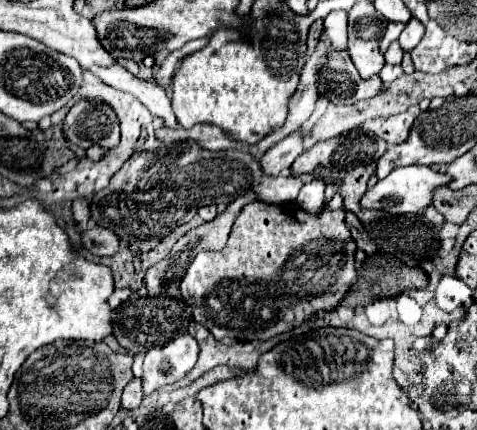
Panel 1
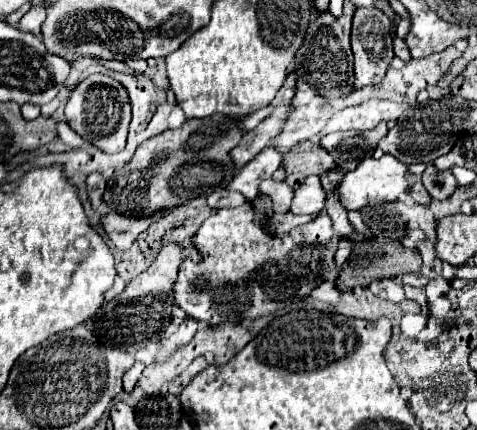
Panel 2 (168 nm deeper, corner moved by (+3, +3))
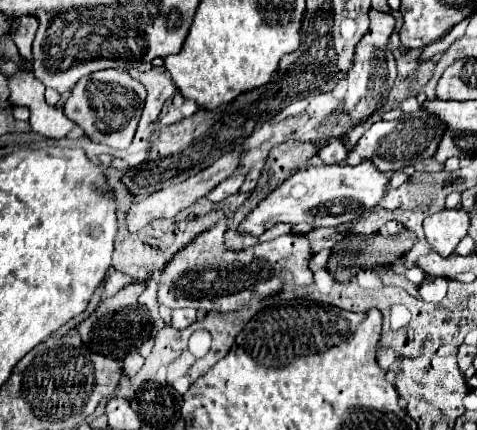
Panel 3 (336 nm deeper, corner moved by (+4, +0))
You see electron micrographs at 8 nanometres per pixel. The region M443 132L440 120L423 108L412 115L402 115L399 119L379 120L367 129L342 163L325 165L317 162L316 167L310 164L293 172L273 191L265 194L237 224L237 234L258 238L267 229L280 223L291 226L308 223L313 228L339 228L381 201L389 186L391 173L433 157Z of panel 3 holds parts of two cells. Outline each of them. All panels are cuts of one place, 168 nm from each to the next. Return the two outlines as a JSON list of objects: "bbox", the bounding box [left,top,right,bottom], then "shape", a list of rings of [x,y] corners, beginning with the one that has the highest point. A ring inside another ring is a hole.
[{"bbox":[342,108,444,175],"shape":[[[420,108],[412,115],[402,115],[395,120],[379,120],[362,135],[358,144],[353,146],[342,163],[356,165],[362,161],[373,163],[377,171],[390,175],[402,171],[407,165],[433,157],[440,144],[444,129],[436,116]]]},{"bbox":[237,161,389,237],"shape":[[[362,161],[360,164],[350,165],[339,163],[325,165],[317,162],[313,167],[293,172],[287,179],[265,194],[257,205],[242,217],[237,224],[237,234],[260,237],[267,229],[274,225],[298,225],[308,223],[313,228],[343,226],[351,222],[365,209],[373,207],[381,201],[389,186],[389,175],[376,170],[373,163]]]}]

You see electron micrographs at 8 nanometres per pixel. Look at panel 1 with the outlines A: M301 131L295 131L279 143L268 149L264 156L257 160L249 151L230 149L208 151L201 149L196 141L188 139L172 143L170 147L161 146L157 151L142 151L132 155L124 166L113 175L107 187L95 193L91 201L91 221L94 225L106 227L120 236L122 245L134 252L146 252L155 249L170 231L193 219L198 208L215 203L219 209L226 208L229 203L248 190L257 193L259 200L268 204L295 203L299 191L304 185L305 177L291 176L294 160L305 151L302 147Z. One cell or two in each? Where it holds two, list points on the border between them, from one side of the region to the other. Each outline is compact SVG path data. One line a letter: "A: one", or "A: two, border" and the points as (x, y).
A: two, border (259, 160), (259, 169), (264, 174), (289, 175)

